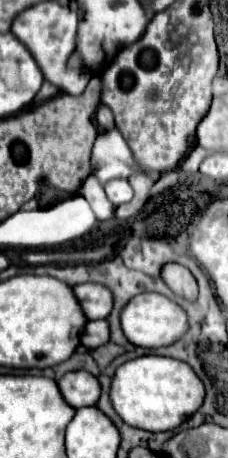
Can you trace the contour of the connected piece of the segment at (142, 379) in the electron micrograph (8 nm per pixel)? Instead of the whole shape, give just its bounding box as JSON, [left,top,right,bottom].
[110,355,204,431]

